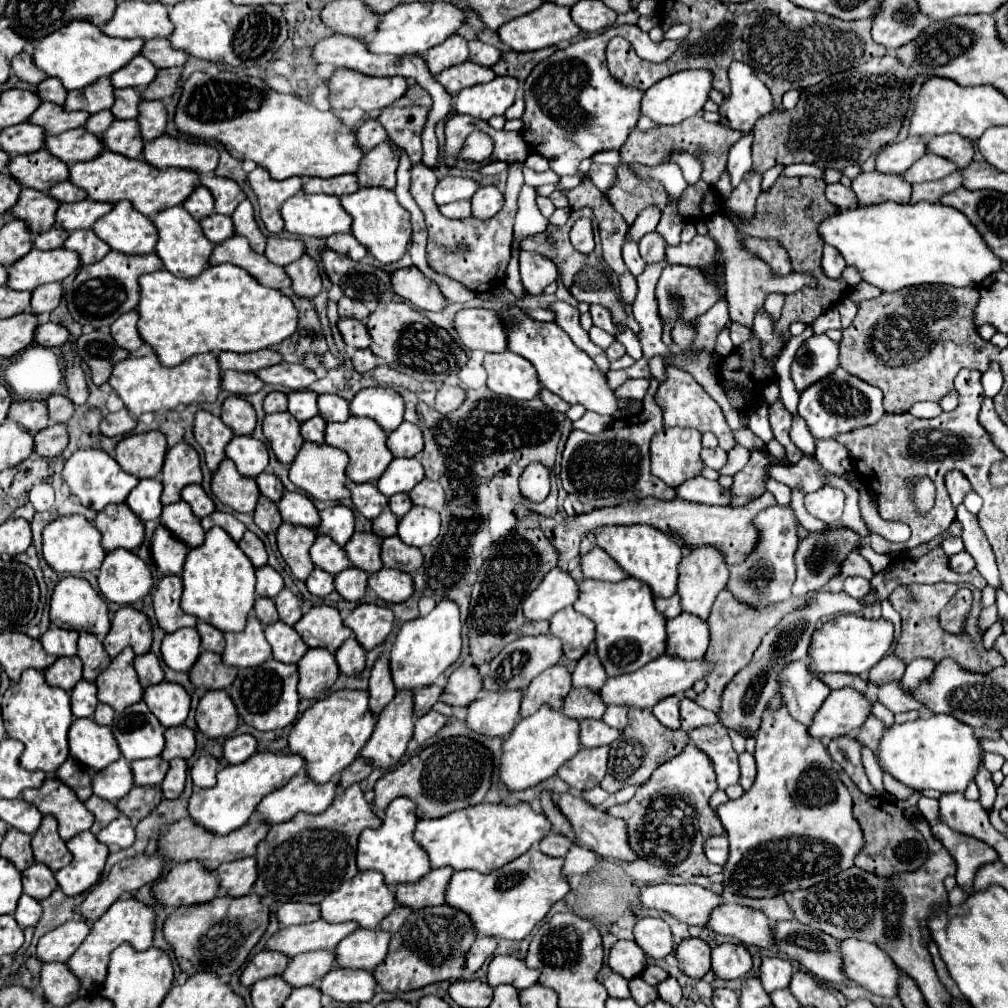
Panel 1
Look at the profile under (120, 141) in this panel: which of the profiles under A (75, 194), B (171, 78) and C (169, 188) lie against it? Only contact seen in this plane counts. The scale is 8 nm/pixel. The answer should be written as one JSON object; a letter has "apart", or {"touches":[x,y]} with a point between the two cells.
{"A":"apart","B":"apart","C":{"touches":[123,155]}}

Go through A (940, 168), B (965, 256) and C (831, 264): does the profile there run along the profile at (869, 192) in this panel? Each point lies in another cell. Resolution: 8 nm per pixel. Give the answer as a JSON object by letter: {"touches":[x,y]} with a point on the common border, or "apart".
{"A":{"touches":[907,180]},"B":{"touches":[885,202]},"C":"apart"}

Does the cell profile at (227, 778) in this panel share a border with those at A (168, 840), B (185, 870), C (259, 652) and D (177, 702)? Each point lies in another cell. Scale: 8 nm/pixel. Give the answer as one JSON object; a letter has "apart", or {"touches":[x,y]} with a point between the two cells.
{"A":{"touches":[214,831]},"B":"apart","C":"apart","D":"apart"}

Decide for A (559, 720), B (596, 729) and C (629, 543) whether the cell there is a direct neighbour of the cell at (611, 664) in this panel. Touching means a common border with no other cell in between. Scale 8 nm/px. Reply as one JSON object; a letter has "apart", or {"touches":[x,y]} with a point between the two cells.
{"A":"apart","B":"apart","C":{"touches":[643,581]}}

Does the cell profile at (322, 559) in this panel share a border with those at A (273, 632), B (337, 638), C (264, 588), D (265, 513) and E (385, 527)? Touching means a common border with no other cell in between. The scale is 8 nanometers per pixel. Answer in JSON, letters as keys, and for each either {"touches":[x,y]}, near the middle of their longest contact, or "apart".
{"A":"apart","B":"apart","C":"apart","D":"apart","E":"apart"}

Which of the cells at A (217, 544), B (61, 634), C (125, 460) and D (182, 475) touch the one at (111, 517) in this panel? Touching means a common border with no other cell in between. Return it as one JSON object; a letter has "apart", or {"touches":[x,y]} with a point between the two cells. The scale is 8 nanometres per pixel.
{"A":"apart","B":"apart","C":"apart","D":"apart"}

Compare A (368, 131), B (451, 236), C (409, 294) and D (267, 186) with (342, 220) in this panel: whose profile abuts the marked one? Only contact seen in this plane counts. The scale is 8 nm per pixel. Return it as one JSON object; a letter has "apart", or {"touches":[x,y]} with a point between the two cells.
{"A":"apart","B":"apart","C":"apart","D":{"touches":[281,206]}}

